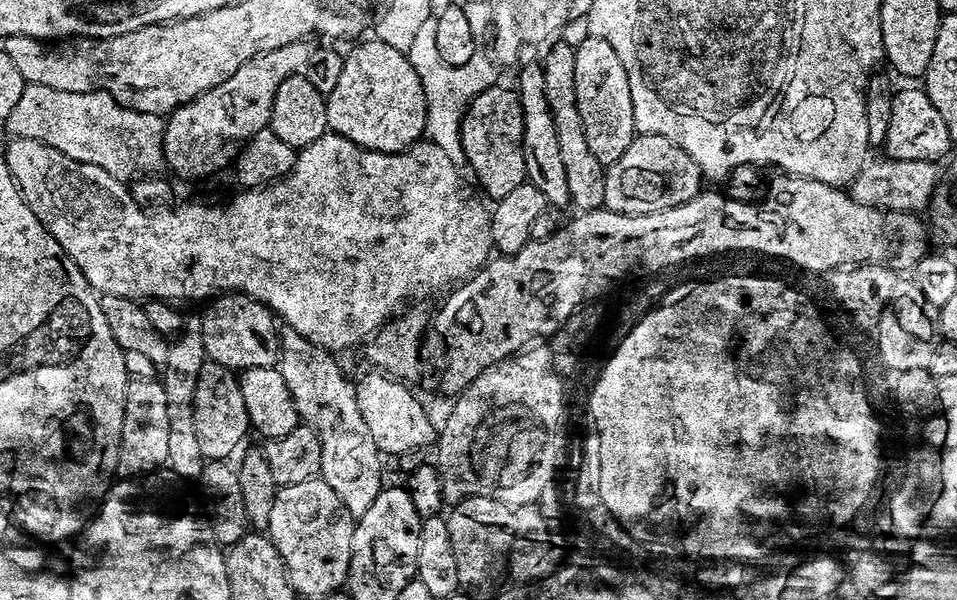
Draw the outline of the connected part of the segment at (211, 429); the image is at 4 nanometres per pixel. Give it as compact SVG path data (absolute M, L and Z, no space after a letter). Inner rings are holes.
M211 362L202 366L202 374L198 374L198 386L194 390L194 431L198 433L198 442L202 445L205 460L228 460L231 452L243 442L244 435L250 432L246 402L240 389L240 377L233 369Z

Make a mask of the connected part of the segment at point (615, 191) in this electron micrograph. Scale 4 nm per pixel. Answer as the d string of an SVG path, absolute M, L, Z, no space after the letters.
M637 134L633 136L630 146L626 146L626 154L618 158L618 162L607 165L604 177L606 178L606 198L604 207L621 212L622 214L650 214L654 210L666 210L670 206L682 206L682 202L690 202L702 190L702 173L700 167L670 138Z

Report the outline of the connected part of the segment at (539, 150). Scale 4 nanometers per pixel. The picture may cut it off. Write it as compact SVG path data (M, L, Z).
M539 63L526 64L519 69L520 77L517 78L516 84L514 83L514 91L520 99L521 113L524 115L521 148L525 158L526 180L527 183L538 186L542 198L546 198L546 202L553 209L567 209L570 204L570 190L566 186L566 169L562 167L562 154L558 147L558 130L554 130L554 118L546 102L544 69Z

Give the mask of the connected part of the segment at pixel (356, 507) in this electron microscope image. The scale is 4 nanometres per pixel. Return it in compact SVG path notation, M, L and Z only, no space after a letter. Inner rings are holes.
M287 326L279 329L280 333L280 363L278 365L282 379L285 380L287 388L290 389L290 398L294 398L294 406L298 410L301 421L307 424L309 428L318 434L318 442L322 442L322 462L320 463L319 479L326 482L326 486L330 486L330 490L334 490L334 494L338 494L338 498L342 502L342 506L346 506L346 510L354 518L358 518L362 514L366 514L366 510L370 510L370 505L374 503L374 498L378 498L382 487L382 481L380 481L380 460L382 461L382 454L378 450L378 446L374 446L374 437L370 434L370 429L367 428L366 422L362 419L362 414L358 411L358 402L356 401L356 389L353 381L347 380L344 377L344 372L340 369L340 364L335 355L329 352L326 348L320 348L314 342L310 342L306 338L302 338L302 334L298 334L293 328Z

